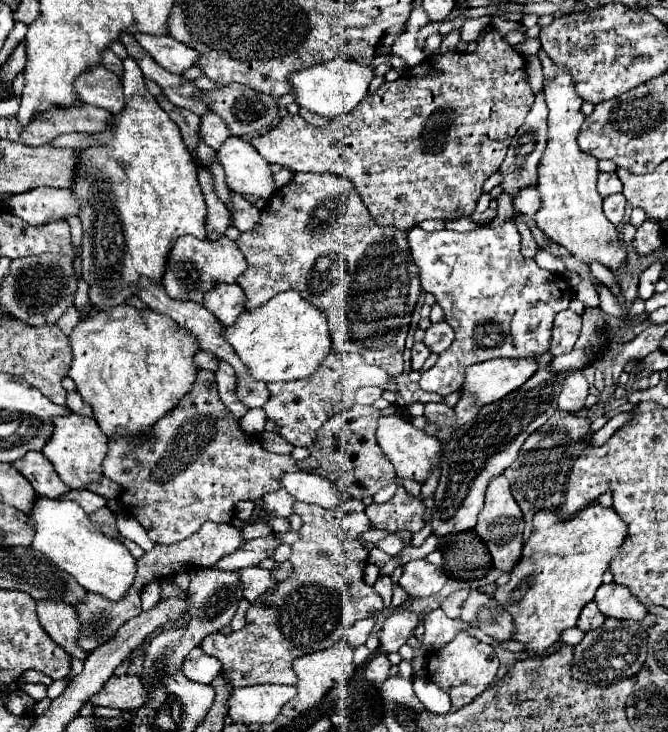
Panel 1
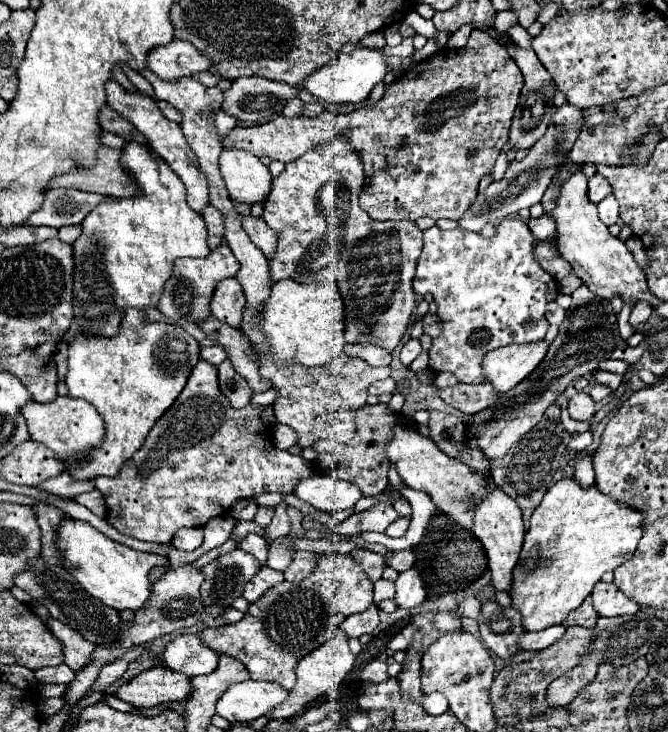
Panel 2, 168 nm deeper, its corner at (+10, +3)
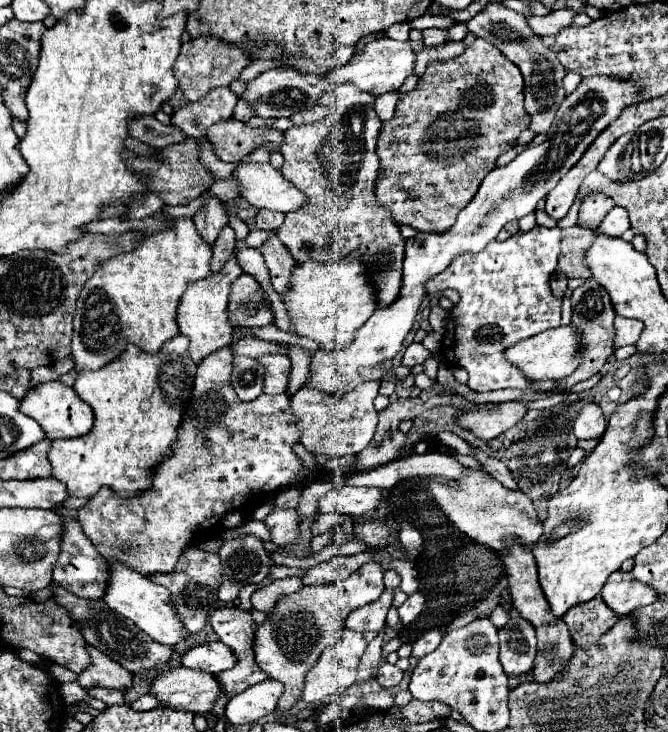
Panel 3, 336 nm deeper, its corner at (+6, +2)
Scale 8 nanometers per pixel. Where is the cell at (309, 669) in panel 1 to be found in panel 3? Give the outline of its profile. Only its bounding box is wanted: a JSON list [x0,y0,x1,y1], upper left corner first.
[300,628,366,704]

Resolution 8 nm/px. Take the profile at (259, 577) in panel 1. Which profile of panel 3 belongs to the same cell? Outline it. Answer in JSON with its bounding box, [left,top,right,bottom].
[252,578,302,612]

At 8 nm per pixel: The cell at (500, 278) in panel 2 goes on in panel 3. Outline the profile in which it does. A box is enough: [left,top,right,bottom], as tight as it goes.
[426,226,562,392]

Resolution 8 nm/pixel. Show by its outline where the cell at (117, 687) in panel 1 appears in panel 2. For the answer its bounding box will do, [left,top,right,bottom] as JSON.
[116,667,192,707]

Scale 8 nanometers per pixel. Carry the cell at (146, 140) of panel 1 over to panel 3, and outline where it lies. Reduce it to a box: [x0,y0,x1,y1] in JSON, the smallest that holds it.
[60,216,212,386]

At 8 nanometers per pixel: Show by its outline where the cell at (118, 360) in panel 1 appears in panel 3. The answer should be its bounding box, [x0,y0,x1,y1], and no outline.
[48,334,196,498]

